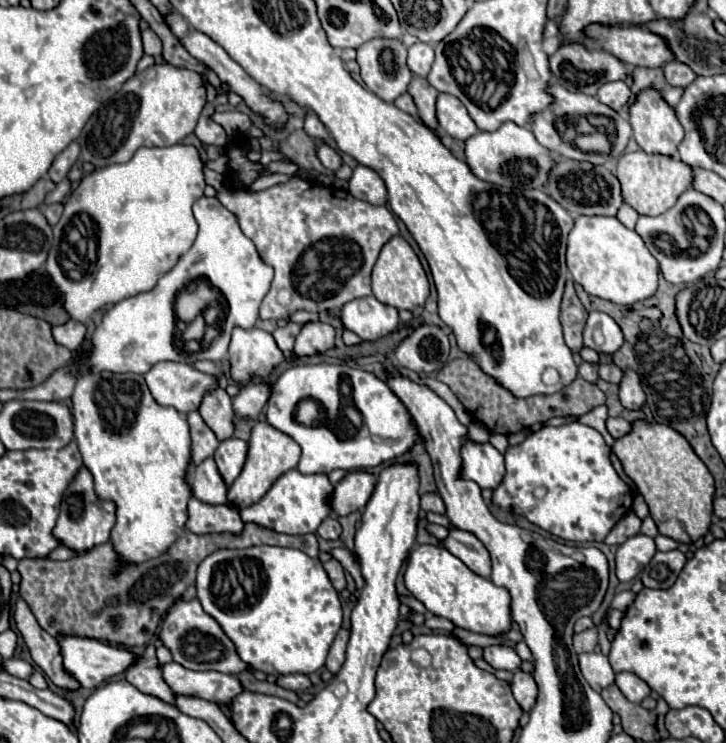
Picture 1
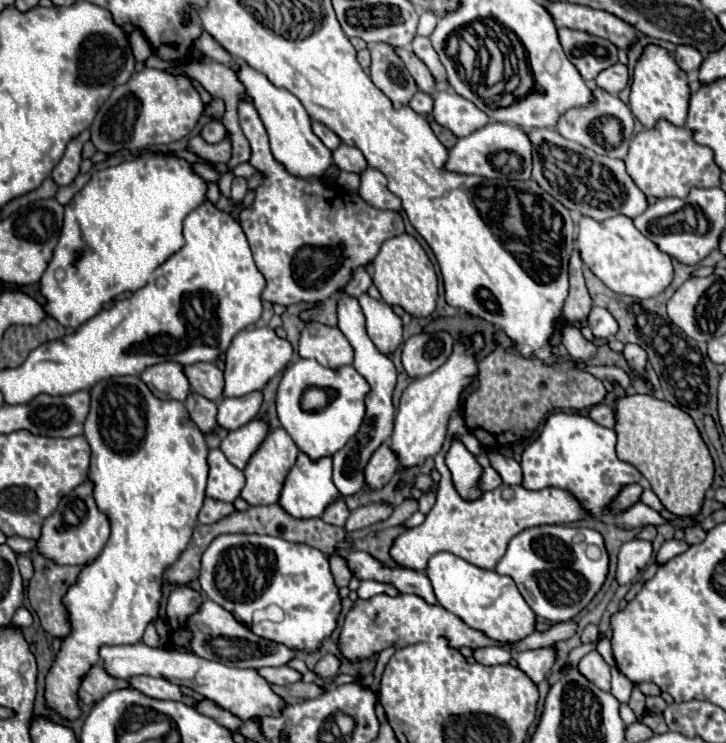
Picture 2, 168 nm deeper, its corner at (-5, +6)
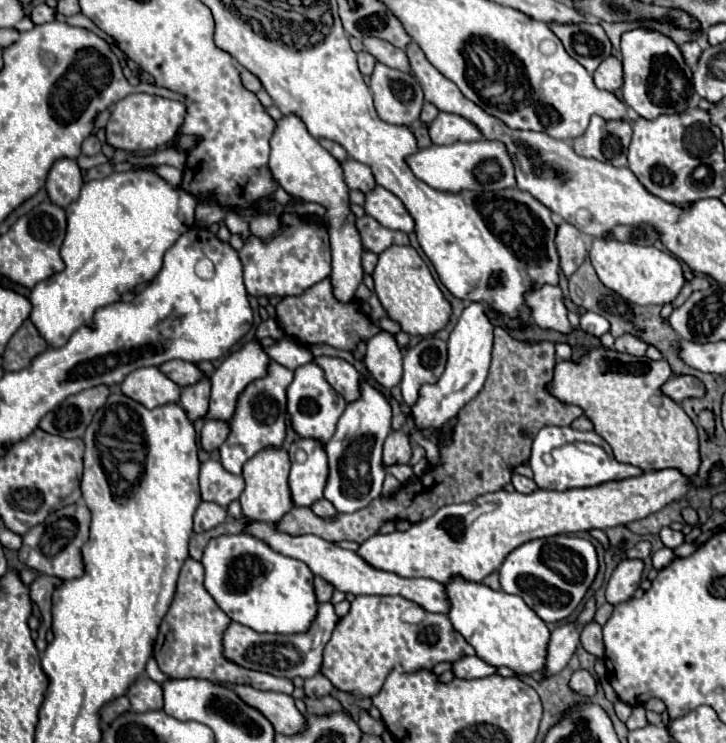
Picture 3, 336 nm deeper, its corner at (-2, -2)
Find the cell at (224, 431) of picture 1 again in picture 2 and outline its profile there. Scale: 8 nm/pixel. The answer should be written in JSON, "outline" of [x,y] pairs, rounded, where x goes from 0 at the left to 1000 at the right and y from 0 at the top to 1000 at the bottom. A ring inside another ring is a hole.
{"outline":[[[270,489],[253,494],[259,513],[270,529],[300,542],[309,537],[309,502],[295,489]]]}

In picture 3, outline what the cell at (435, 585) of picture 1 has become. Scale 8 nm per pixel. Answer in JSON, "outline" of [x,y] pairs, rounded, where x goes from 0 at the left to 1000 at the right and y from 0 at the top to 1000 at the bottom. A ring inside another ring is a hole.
{"outline":[[[624,777],[624,782],[616,785],[613,790],[616,790],[618,806],[621,806],[618,833],[621,833],[624,844],[654,873],[654,882],[660,887],[665,887],[668,892],[674,892],[679,898],[696,895],[704,903],[709,903],[709,908],[715,908],[715,911],[726,911],[726,908],[734,908],[734,906],[742,906],[751,900],[753,865],[759,860],[759,849],[753,847],[751,836],[731,817],[726,817],[726,812],[715,801],[701,801],[696,795],[679,795],[679,793],[668,790],[665,785],[649,785],[649,782],[640,782],[635,777]]]}

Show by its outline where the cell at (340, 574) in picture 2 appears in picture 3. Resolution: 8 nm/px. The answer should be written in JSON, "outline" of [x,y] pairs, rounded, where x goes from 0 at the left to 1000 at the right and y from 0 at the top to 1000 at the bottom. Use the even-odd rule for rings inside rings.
{"outline":[[[434,777],[434,803],[437,803],[437,809],[439,812],[450,812],[453,806],[456,806],[456,801],[459,801],[459,790],[453,790],[453,785],[448,785],[448,779],[442,779],[442,777]]]}

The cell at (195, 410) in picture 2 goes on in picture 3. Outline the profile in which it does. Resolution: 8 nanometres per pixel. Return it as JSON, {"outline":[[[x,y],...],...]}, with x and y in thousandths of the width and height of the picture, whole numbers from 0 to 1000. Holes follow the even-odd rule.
{"outline":[[[282,505],[277,513],[252,521],[249,548],[255,550],[263,567],[269,567],[271,561],[282,561],[282,553],[288,545],[288,518],[291,518],[288,505]]]}

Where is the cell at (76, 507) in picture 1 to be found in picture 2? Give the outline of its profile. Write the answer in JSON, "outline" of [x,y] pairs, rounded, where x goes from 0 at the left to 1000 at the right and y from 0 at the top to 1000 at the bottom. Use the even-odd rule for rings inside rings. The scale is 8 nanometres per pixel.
{"outline":[[[121,645],[83,674],[74,693],[61,701],[58,720],[52,725],[52,744],[83,760],[113,760],[138,747],[152,723],[152,699],[132,682],[127,661],[129,653]]]}

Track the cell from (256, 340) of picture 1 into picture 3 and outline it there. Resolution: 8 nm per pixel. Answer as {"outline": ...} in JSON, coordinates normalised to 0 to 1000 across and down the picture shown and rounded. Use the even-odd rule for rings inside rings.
{"outline":[[[343,459],[343,462],[337,462],[329,472],[318,475],[318,478],[304,489],[304,494],[291,505],[291,534],[288,534],[288,553],[285,553],[282,564],[315,567],[318,559],[321,559],[321,553],[324,553],[329,529],[332,529],[346,513],[362,507],[365,499],[368,499],[368,491],[371,491],[371,480],[368,480],[368,475],[362,472],[362,467],[360,467],[357,459]]]}

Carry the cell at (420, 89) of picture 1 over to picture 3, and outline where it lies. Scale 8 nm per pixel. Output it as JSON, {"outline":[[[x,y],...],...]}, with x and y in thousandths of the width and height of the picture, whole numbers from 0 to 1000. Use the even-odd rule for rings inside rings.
{"outline":[[[503,50],[500,61],[503,61],[503,69],[508,69],[522,85],[528,85],[533,90],[547,90],[552,96],[563,96],[563,79],[561,79],[558,69],[541,63],[539,58],[533,58],[522,50]]]}

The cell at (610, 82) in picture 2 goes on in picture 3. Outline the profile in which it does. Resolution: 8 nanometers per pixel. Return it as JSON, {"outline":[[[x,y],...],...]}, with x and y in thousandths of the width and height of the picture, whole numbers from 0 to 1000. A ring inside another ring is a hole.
{"outline":[[[839,74],[836,79],[828,82],[828,87],[822,90],[822,96],[817,98],[817,109],[825,120],[833,122],[850,122],[858,112],[858,93],[855,93],[855,82],[844,74]]]}

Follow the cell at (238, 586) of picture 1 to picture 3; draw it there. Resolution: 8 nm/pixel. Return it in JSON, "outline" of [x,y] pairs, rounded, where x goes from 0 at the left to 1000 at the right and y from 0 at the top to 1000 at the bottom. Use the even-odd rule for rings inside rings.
{"outline":[[[340,717],[304,720],[288,728],[280,752],[282,763],[282,793],[291,798],[296,812],[326,838],[340,841],[357,852],[415,852],[423,849],[437,825],[437,809],[431,795],[431,771],[409,752],[379,744],[371,734]]]}

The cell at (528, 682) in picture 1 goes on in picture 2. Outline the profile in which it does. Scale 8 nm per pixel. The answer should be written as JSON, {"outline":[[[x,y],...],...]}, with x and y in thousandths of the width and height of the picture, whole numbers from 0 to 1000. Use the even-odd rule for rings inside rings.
{"outline":[[[744,873],[744,876],[719,876],[711,884],[713,900],[719,900],[733,919],[744,919],[752,914],[752,906],[758,903],[763,892],[763,876],[760,873]]]}

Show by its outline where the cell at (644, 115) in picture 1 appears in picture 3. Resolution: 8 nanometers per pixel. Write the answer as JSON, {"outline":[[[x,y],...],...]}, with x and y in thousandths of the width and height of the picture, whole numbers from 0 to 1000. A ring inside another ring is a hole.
{"outline":[[[877,36],[855,47],[858,82],[858,136],[888,160],[902,160],[913,152],[938,152],[952,128],[952,93],[944,85],[938,66],[910,42]]]}

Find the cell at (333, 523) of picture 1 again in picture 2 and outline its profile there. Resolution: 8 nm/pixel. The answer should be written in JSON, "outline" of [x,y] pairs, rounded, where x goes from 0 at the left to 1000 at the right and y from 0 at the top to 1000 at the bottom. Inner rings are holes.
{"outline":[[[466,672],[463,677],[457,677],[457,680],[449,682],[449,688],[446,688],[446,693],[444,693],[441,699],[444,699],[446,704],[463,707],[463,709],[474,709],[479,693],[482,693],[482,688],[479,688],[474,672]]]}

